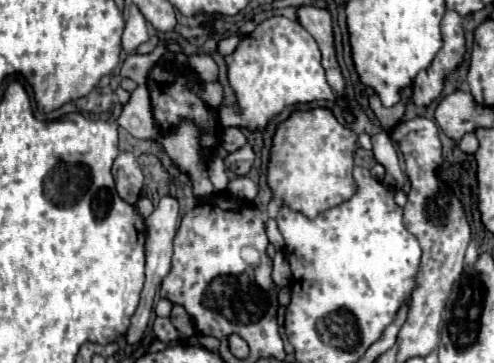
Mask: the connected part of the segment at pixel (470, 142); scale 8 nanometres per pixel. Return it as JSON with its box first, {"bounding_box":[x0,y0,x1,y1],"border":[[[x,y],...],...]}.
{"bounding_box":[458,133,478,155],"border":[[[468,133],[468,135],[462,137],[462,141],[460,141],[458,145],[460,145],[460,149],[462,149],[466,155],[474,155],[476,149],[478,149],[478,139],[476,139],[474,133]]]}

